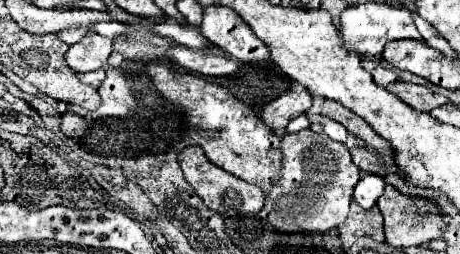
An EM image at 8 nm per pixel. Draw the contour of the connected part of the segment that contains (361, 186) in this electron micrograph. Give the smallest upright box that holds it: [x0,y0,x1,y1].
[353,173,385,209]

